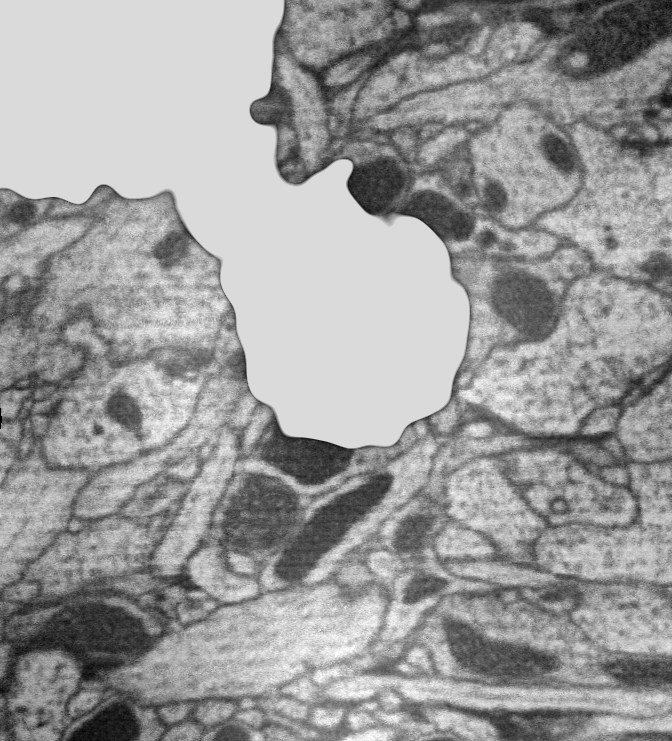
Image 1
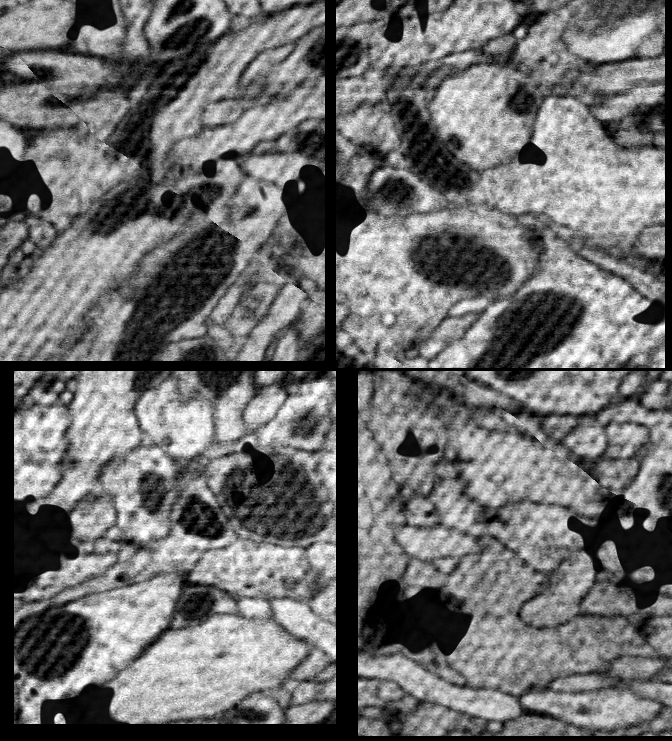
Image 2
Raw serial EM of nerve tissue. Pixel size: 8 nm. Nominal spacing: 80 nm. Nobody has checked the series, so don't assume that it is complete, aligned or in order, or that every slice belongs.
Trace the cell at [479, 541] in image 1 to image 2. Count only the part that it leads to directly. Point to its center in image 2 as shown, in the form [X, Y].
[428, 543]

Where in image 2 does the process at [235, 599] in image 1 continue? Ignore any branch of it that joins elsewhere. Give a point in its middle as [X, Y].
[297, 618]

